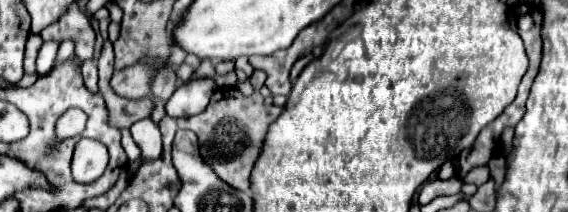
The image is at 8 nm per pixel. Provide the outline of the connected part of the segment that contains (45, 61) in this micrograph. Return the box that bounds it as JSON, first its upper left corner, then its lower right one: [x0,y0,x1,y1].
[37,42,57,76]

